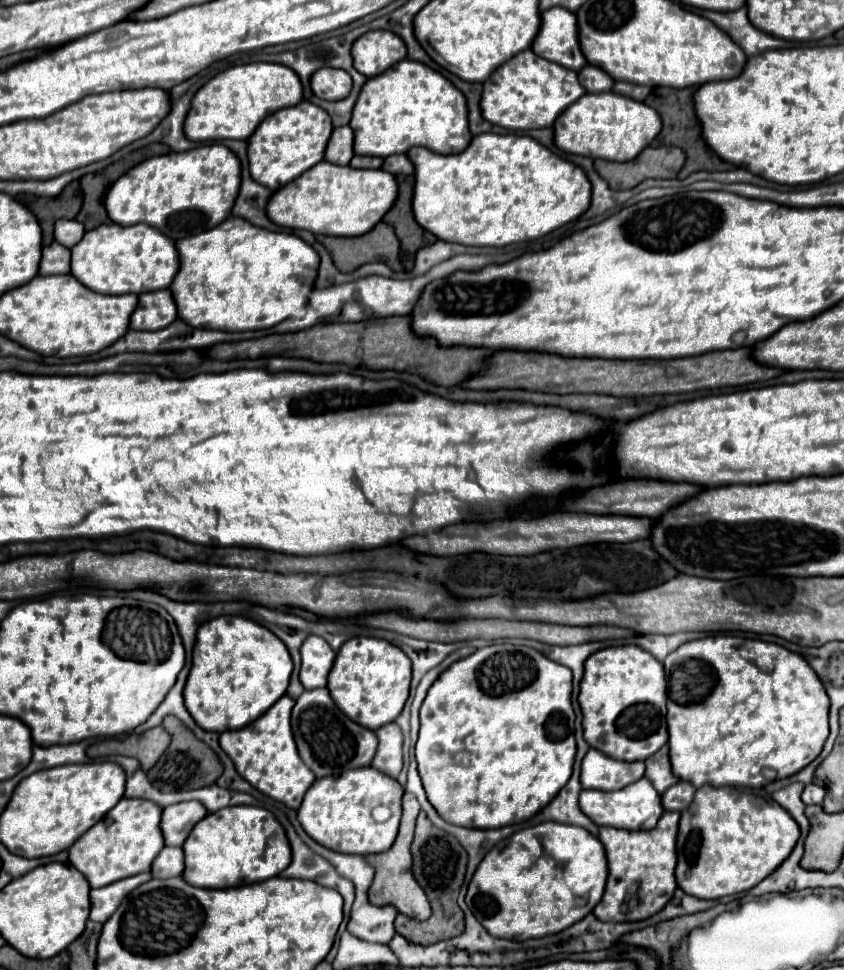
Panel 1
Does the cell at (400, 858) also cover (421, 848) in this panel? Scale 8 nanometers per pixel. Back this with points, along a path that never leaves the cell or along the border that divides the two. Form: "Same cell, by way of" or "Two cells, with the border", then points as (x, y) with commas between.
Two cells, with the border (430, 905), (426, 893), (420, 888), (412, 872), (413, 856), (411, 845), (415, 836), (417, 817), (421, 812)

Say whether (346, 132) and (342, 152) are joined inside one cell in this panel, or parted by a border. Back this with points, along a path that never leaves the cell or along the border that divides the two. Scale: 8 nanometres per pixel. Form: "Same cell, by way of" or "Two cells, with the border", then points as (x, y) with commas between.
Same cell, by way of (344, 142)

